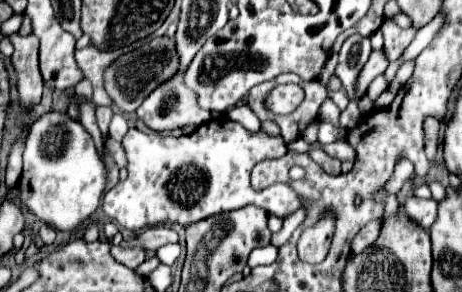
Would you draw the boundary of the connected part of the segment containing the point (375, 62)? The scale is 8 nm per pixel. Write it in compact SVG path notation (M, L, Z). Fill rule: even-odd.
M373 50L365 68L361 70L359 74L359 80L357 80L357 96L363 96L367 86L373 82L373 78L381 76L385 72L385 68L389 66L389 60L385 58L385 52L383 50Z

